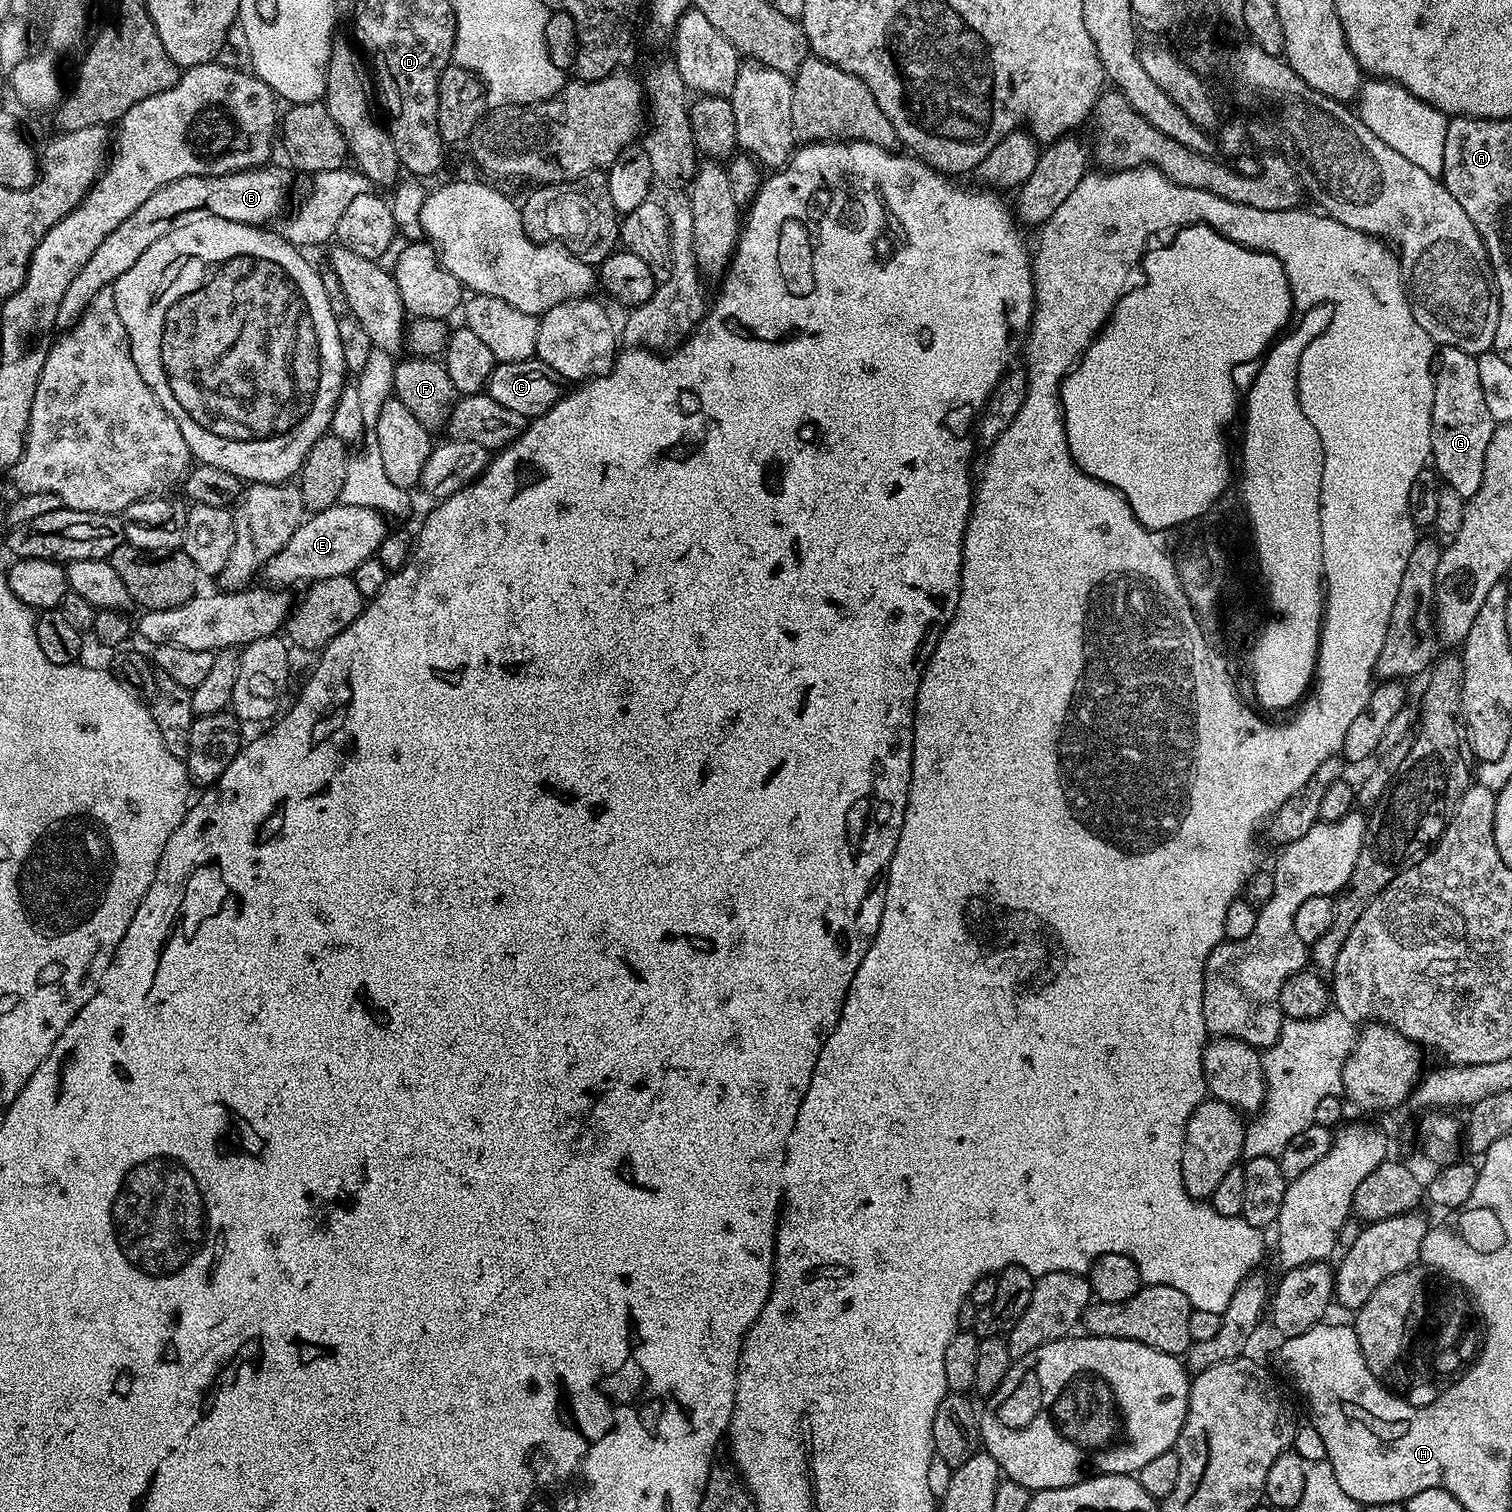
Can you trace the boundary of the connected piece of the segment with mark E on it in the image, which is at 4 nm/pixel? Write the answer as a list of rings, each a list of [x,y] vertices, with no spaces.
[[[337,502],[321,512],[313,512],[290,534],[290,542],[266,562],[262,569],[267,583],[285,589],[286,584],[315,582],[326,578],[351,576],[362,562],[373,559],[386,535],[385,517],[366,506],[350,506]]]

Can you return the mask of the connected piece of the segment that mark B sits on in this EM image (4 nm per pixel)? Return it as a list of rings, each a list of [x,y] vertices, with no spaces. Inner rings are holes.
[[[272,167],[228,172],[225,176],[187,176],[154,190],[154,194],[150,194],[150,198],[146,198],[146,202],[142,202],[142,206],[138,206],[138,210],[134,210],[134,214],[130,214],[130,218],[126,218],[122,226],[106,234],[106,239],[98,245],[98,250],[90,254],[90,262],[86,262],[86,266],[78,270],[74,282],[70,282],[66,295],[58,306],[57,329],[73,328],[98,290],[112,288],[116,280],[122,278],[122,274],[126,274],[126,270],[130,270],[130,266],[134,266],[134,262],[138,262],[138,258],[142,258],[142,254],[146,254],[146,250],[150,250],[154,242],[158,242],[158,238],[165,236],[185,218],[193,214],[207,214],[239,224],[257,226],[274,219],[288,200],[288,187],[292,184],[293,173],[287,167]]]

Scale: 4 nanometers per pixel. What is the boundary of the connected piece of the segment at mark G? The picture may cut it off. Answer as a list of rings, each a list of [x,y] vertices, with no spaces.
[[[1441,347],[1434,379],[1436,389],[1432,407],[1430,460],[1441,481],[1450,490],[1458,490],[1460,496],[1469,498],[1478,493],[1482,484],[1486,450],[1497,428],[1496,420],[1490,418],[1490,410],[1486,407],[1486,397],[1482,395],[1478,359],[1457,348]]]

